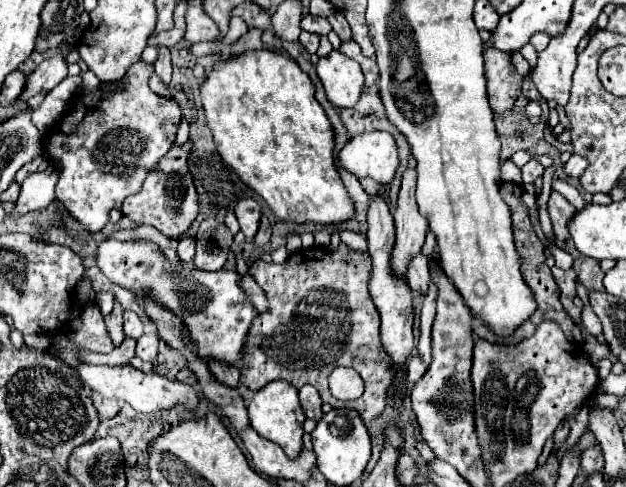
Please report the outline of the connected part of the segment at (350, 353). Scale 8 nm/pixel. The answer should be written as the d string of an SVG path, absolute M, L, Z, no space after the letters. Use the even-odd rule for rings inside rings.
M344 242L334 252L324 248L298 250L282 264L254 262L250 274L266 292L270 310L260 314L248 332L240 382L254 392L274 380L290 382L294 388L312 384L322 400L334 408L354 408L364 422L378 418L394 372L382 350L380 316L366 288L370 268L368 252L352 250ZM336 366L350 366L362 376L366 390L358 400L340 402L330 394L328 376Z

